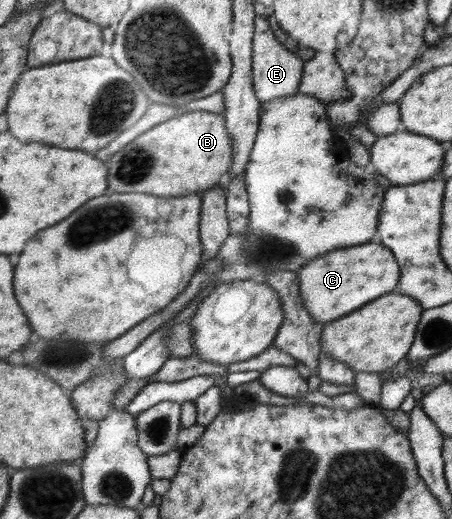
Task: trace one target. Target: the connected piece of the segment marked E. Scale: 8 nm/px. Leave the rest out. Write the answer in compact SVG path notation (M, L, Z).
M255 16L255 34L254 49L252 58L252 78L255 88L255 96L260 102L269 102L269 100L277 100L285 98L285 96L293 96L298 92L301 86L302 67L305 62L297 55L291 53L287 48L283 48L273 32L269 30L267 18L263 16Z

